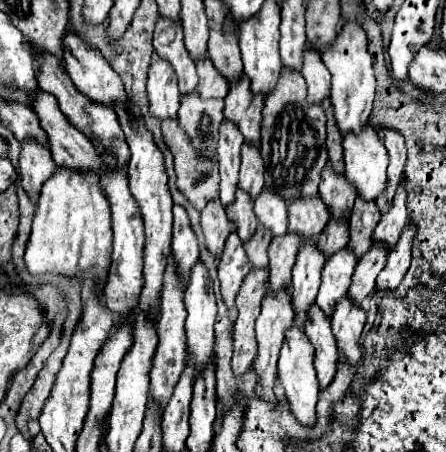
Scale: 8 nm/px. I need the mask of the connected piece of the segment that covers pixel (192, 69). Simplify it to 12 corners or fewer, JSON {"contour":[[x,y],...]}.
{"contour":[[158,17],[154,51],[174,67],[182,95],[198,85],[180,21]]}

